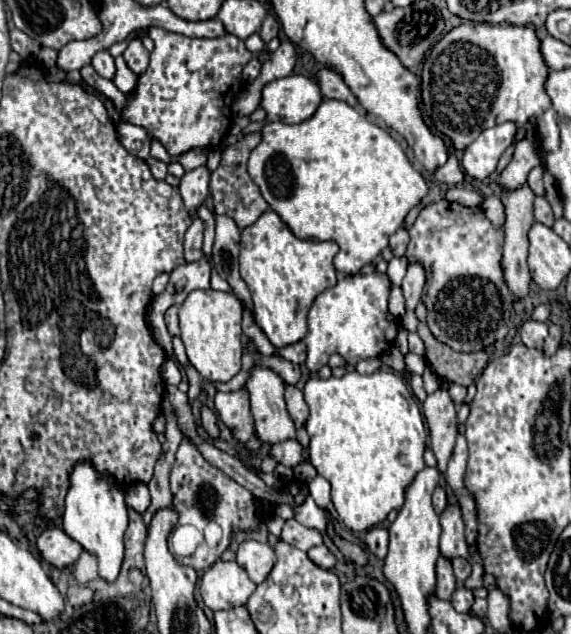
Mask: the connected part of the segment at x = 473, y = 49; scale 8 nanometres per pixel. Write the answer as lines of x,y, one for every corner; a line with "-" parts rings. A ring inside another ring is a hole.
462,23
448,31
424,61
422,105
434,129
462,151
484,129
506,121
522,125
544,113
552,105
544,93
548,71
540,57
540,39
532,27

